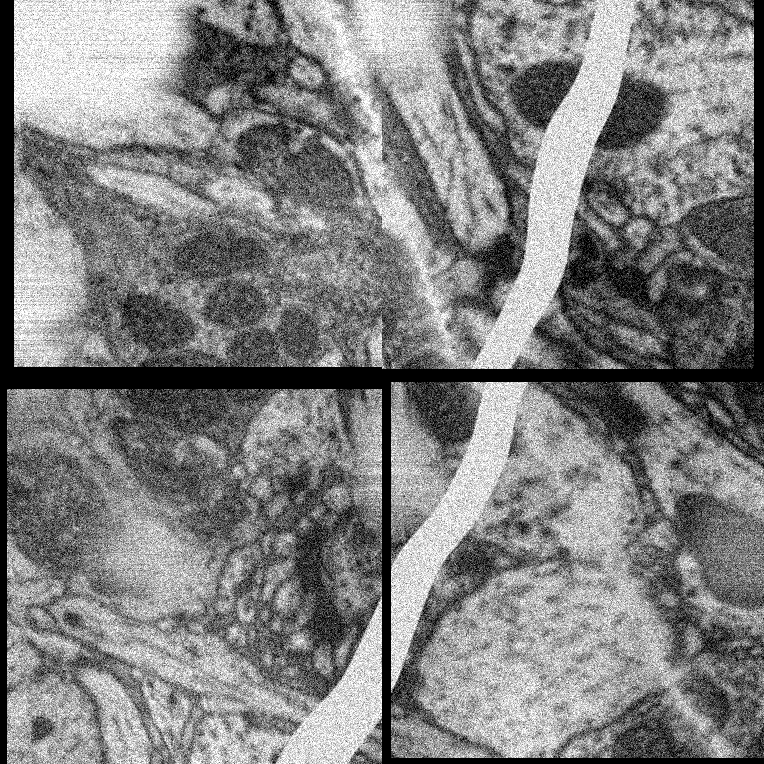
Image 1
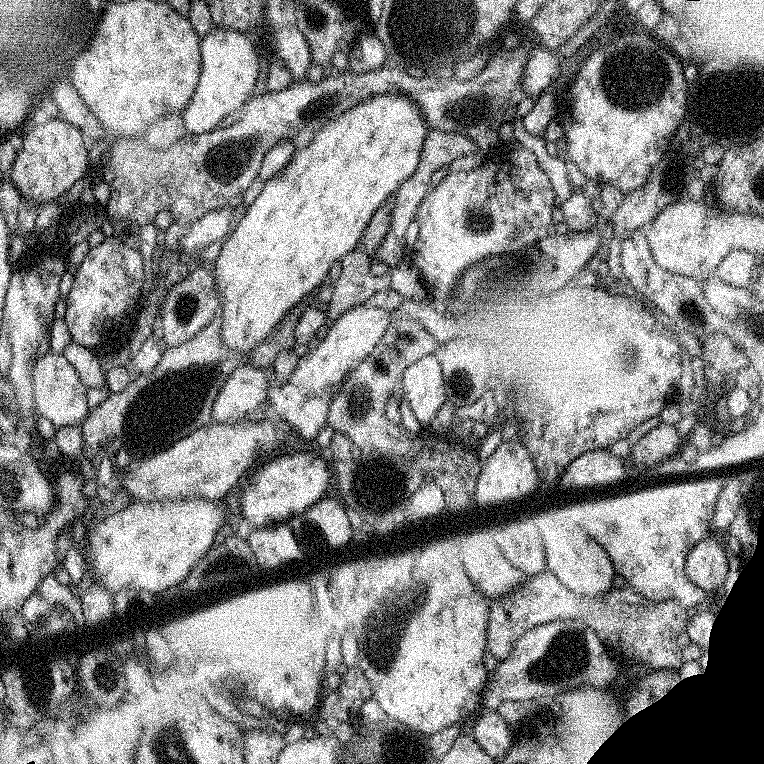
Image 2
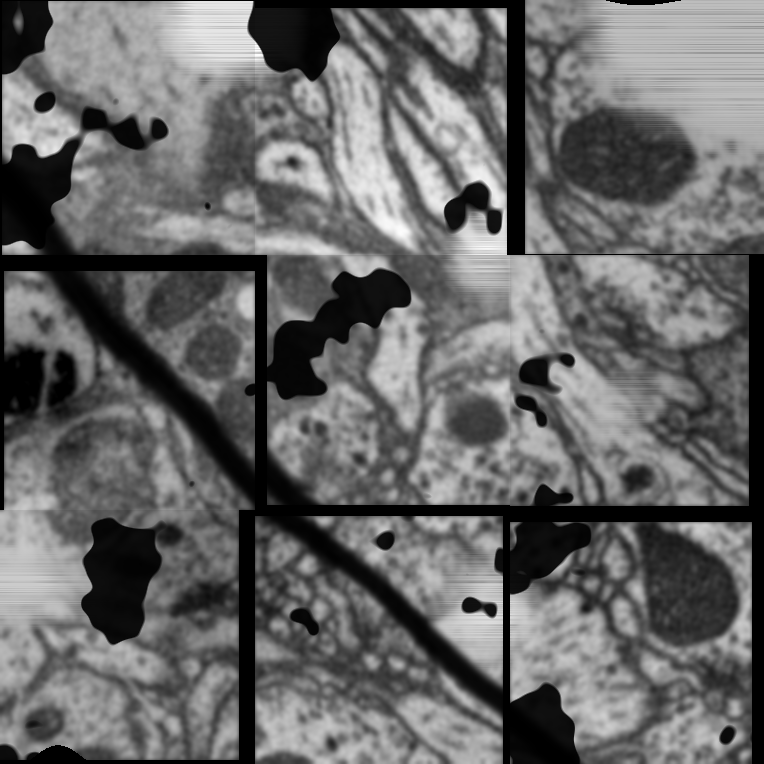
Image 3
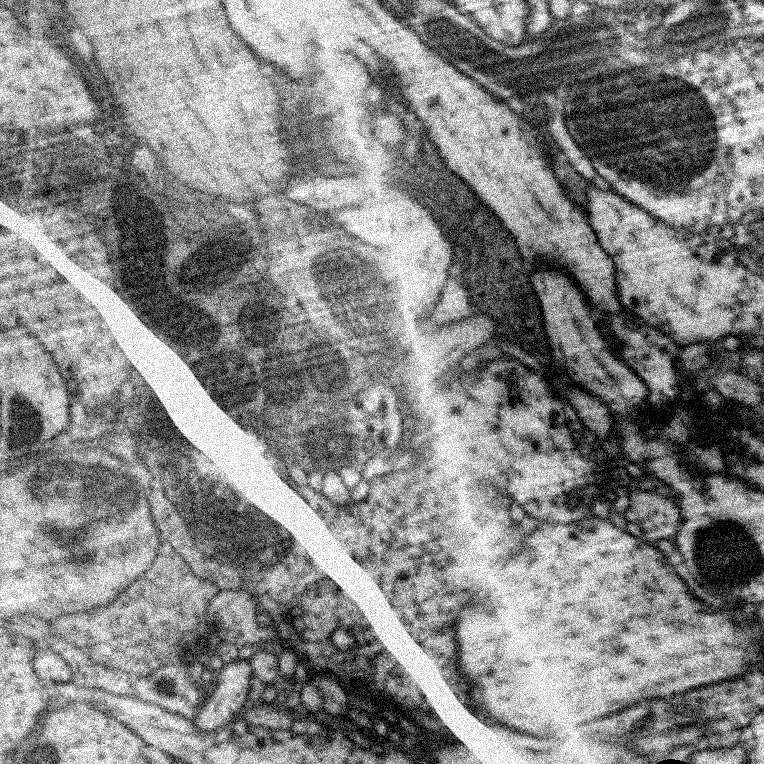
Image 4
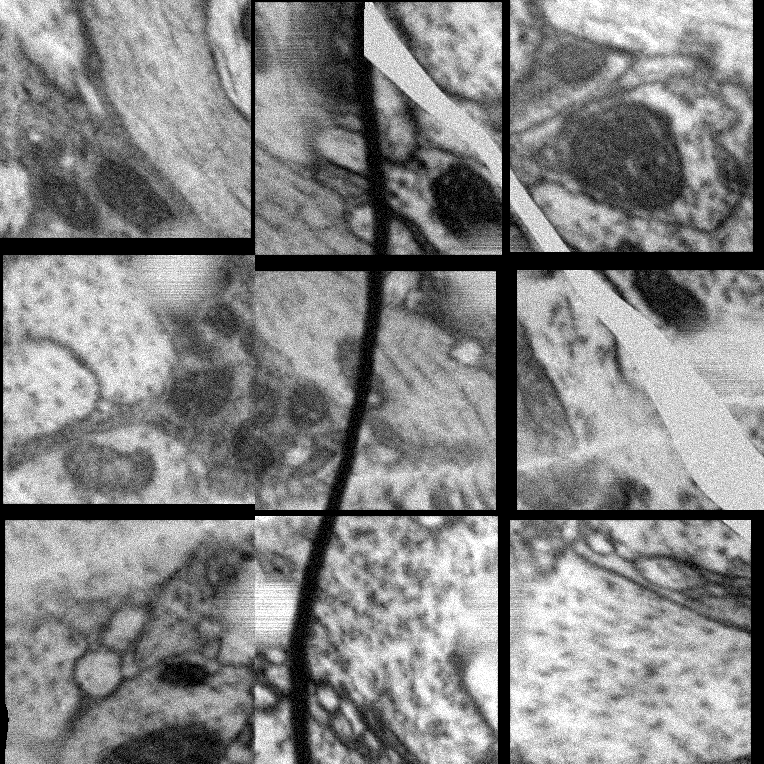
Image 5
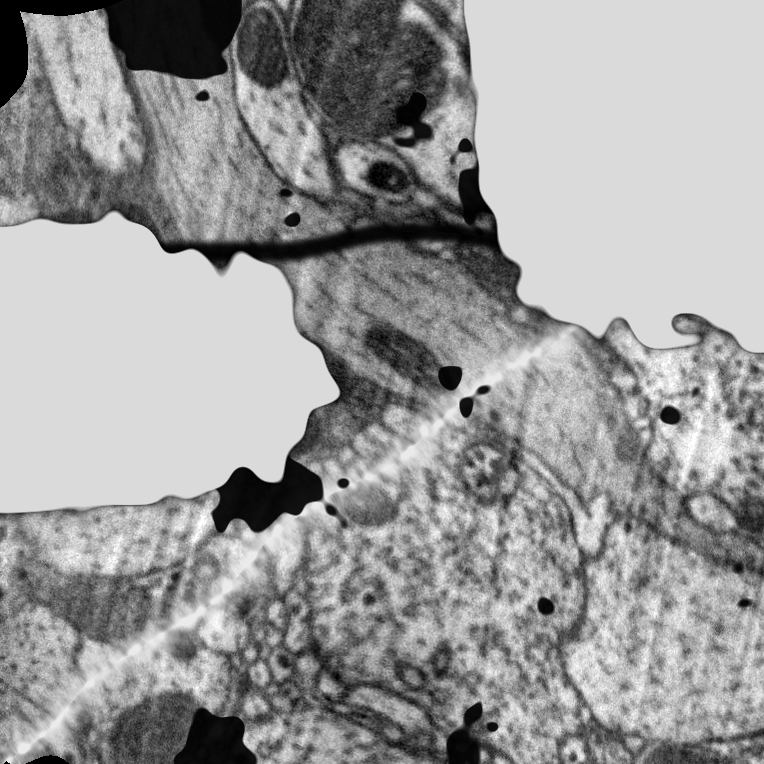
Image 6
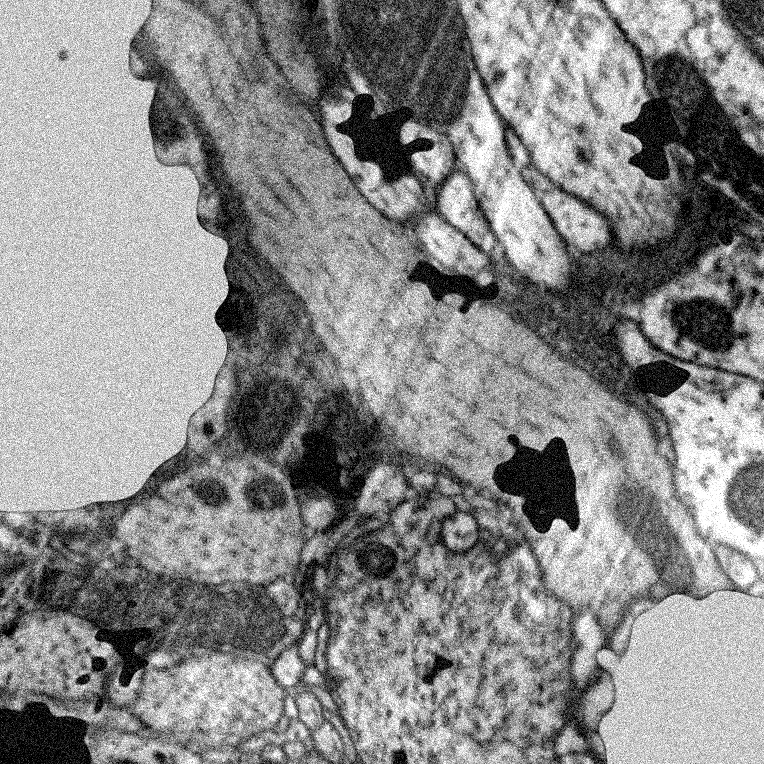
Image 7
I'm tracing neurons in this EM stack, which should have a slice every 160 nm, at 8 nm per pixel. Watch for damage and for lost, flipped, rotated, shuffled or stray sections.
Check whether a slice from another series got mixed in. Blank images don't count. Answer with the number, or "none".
2

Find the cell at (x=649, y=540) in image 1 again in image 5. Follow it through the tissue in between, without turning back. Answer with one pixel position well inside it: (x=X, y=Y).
(x=672, y=575)

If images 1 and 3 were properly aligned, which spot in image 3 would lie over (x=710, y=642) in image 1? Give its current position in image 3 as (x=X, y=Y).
(x=638, y=690)

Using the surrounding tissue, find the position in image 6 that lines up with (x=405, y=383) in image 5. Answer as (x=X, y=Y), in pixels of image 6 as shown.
(x=445, y=355)

